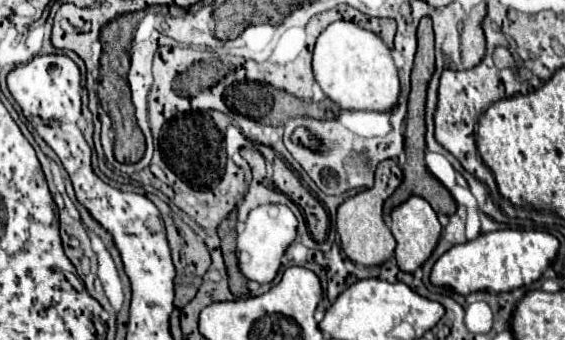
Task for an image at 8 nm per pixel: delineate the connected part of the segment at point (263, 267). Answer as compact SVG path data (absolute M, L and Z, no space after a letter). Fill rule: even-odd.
M264 204L264 206L254 208L248 214L244 232L238 236L236 254L238 254L242 274L248 280L256 280L260 284L272 282L280 270L282 256L284 256L286 248L296 238L296 226L298 226L298 220L294 216L294 212L284 204Z

